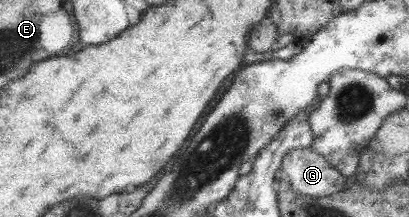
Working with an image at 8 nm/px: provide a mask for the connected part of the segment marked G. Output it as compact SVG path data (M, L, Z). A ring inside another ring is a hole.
M314 147L289 152L282 170L297 194L313 198L336 195L347 188L349 181Z

